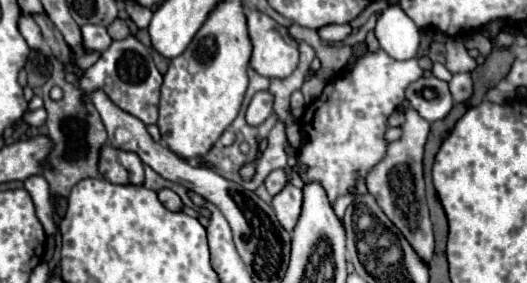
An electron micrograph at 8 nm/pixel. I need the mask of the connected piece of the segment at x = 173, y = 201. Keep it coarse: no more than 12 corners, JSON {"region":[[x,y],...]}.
{"region":[[164,188],[158,190],[158,200],[164,208],[178,212],[182,208],[178,194]]}

